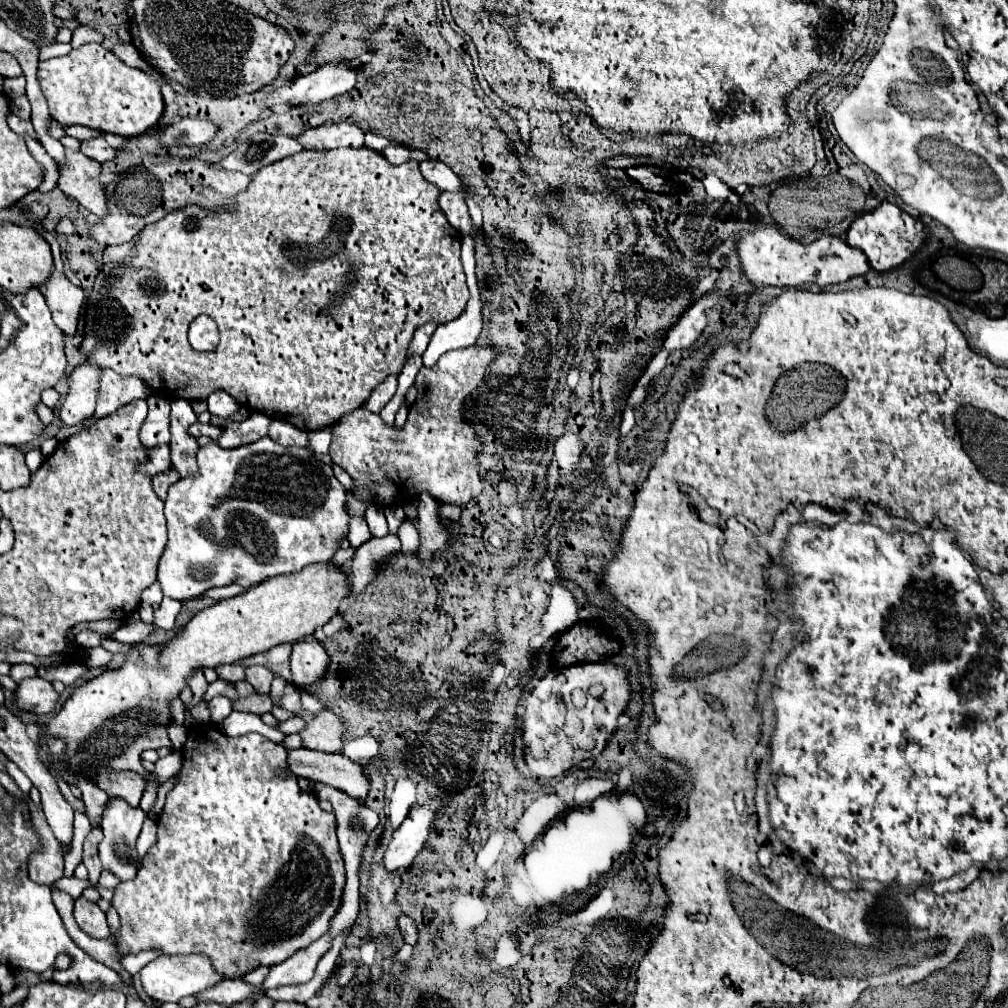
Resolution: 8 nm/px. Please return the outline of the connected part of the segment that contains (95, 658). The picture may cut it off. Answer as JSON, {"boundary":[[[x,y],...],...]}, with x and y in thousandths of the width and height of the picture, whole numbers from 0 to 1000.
{"boundary":[[[101,641],[93,642],[88,646],[87,661],[107,663],[110,658],[110,648]]]}

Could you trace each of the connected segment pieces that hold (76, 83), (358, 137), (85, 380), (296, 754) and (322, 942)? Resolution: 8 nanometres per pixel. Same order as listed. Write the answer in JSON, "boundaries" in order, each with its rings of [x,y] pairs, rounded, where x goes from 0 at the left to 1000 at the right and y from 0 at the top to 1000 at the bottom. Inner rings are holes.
{"boundaries":[[[[97,43],[71,49],[63,57],[38,63],[38,80],[50,114],[67,124],[85,124],[99,132],[135,136],[157,124],[163,110],[159,84],[143,70],[127,66],[111,51]]],[[[333,122],[333,124],[315,124],[312,128],[300,130],[296,136],[302,148],[333,148],[333,146],[359,146],[361,144],[361,130],[347,122]]],[[[81,360],[71,368],[65,398],[60,404],[60,416],[63,422],[75,422],[93,410],[99,372],[101,366],[89,360]]],[[[310,743],[286,745],[286,763],[294,771],[304,771],[329,779],[351,793],[363,793],[367,775],[357,757],[347,755],[339,747],[319,747]]],[[[319,928],[313,932],[313,936],[302,939],[302,943],[294,943],[290,951],[284,951],[282,955],[276,955],[274,959],[268,959],[268,965],[260,979],[272,981],[276,977],[294,977],[294,975],[306,975],[312,969],[313,957],[319,951],[319,947],[329,939],[327,928]]]]}

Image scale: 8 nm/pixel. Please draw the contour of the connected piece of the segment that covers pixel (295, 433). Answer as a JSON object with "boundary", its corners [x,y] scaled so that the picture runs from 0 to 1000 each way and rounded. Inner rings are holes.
{"boundary":[[[272,416],[268,420],[268,426],[266,426],[266,434],[272,436],[274,439],[282,441],[282,443],[304,443],[306,439],[306,432],[304,428],[298,428],[296,424],[284,420],[284,418],[278,418],[278,416]]]}

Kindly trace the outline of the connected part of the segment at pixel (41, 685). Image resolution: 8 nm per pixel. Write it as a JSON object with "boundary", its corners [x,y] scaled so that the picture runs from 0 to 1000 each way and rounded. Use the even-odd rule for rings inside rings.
{"boundary":[[[32,672],[32,674],[24,674],[18,680],[18,686],[14,688],[14,691],[16,691],[16,697],[20,703],[34,705],[38,709],[48,709],[54,705],[60,689],[52,682],[50,676]]]}

